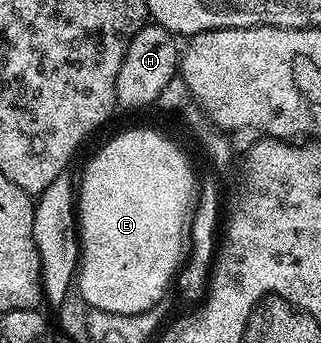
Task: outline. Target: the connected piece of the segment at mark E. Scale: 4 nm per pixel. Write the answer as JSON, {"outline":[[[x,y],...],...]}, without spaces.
{"outline":[[[130,128],[119,136],[114,136],[86,164],[86,173],[82,176],[82,188],[76,192],[76,220],[80,225],[80,271],[76,276],[76,292],[90,303],[91,309],[112,314],[140,314],[152,306],[163,303],[162,295],[166,287],[175,279],[180,265],[184,260],[184,237],[188,232],[188,217],[196,200],[196,177],[186,161],[186,156],[166,136],[153,132],[150,128]]]}

